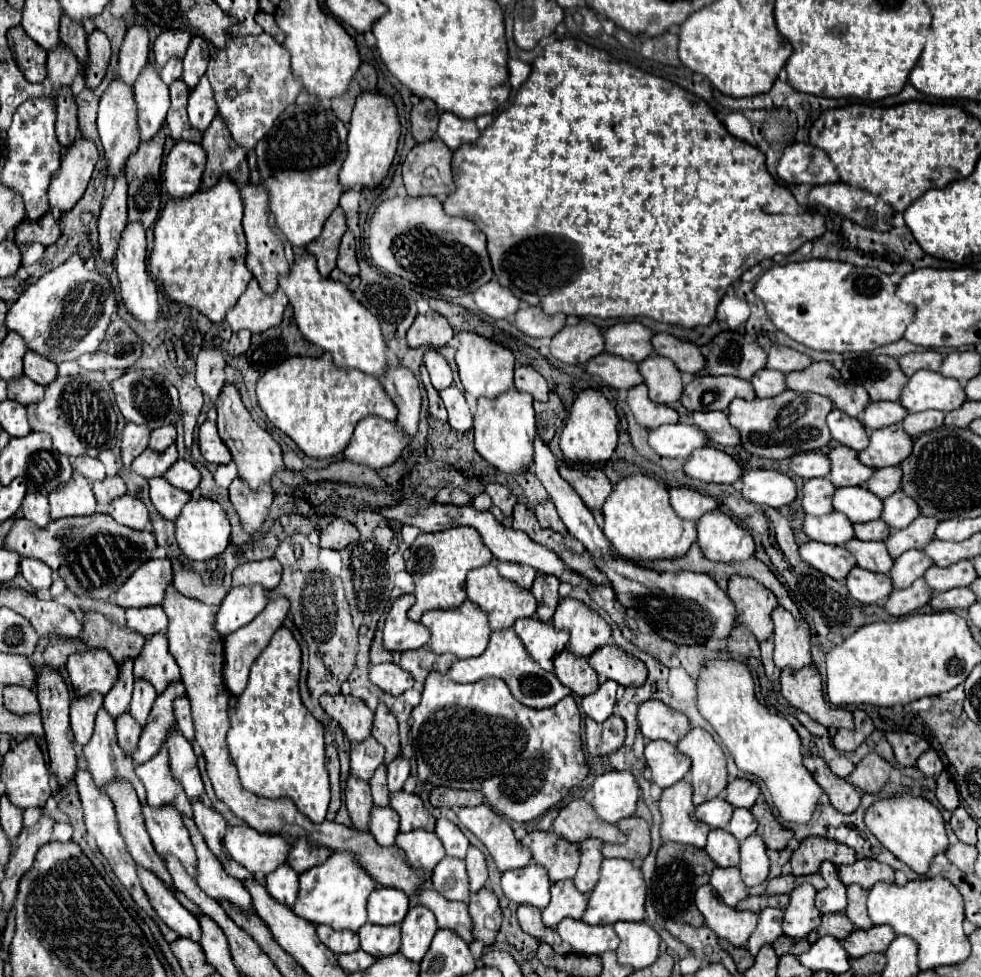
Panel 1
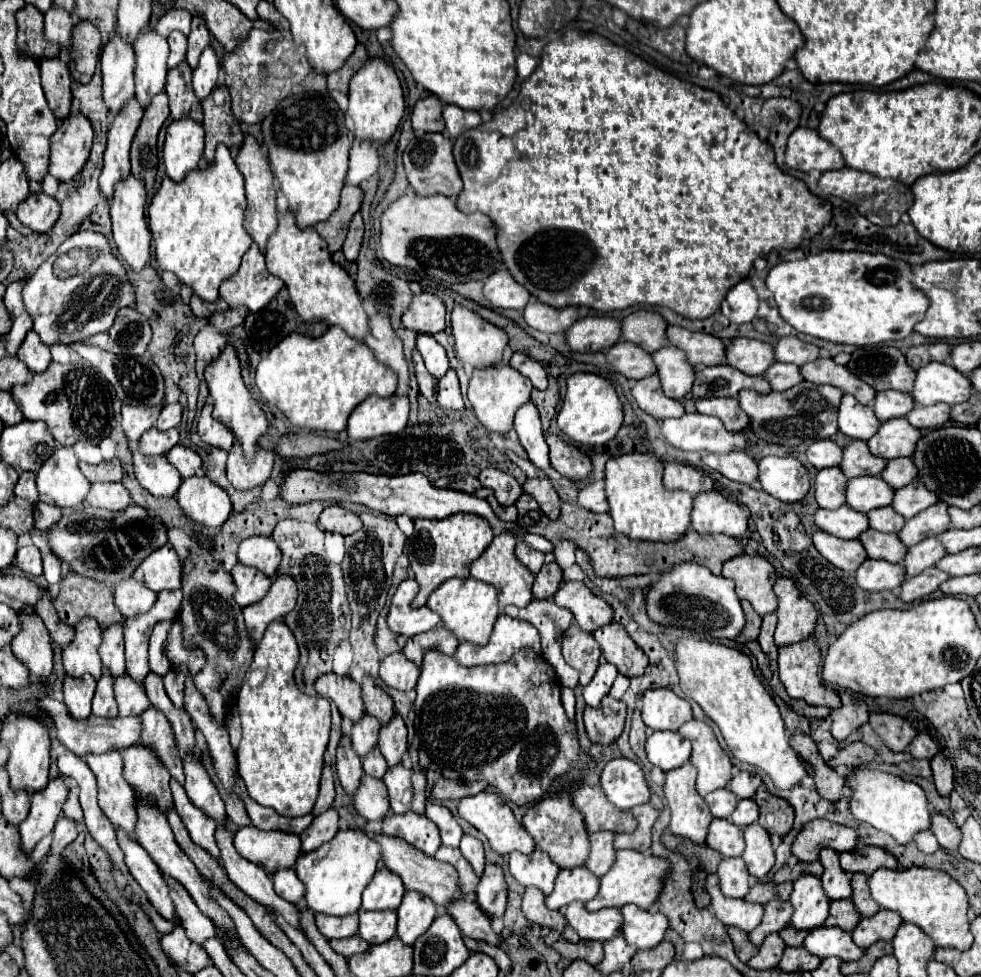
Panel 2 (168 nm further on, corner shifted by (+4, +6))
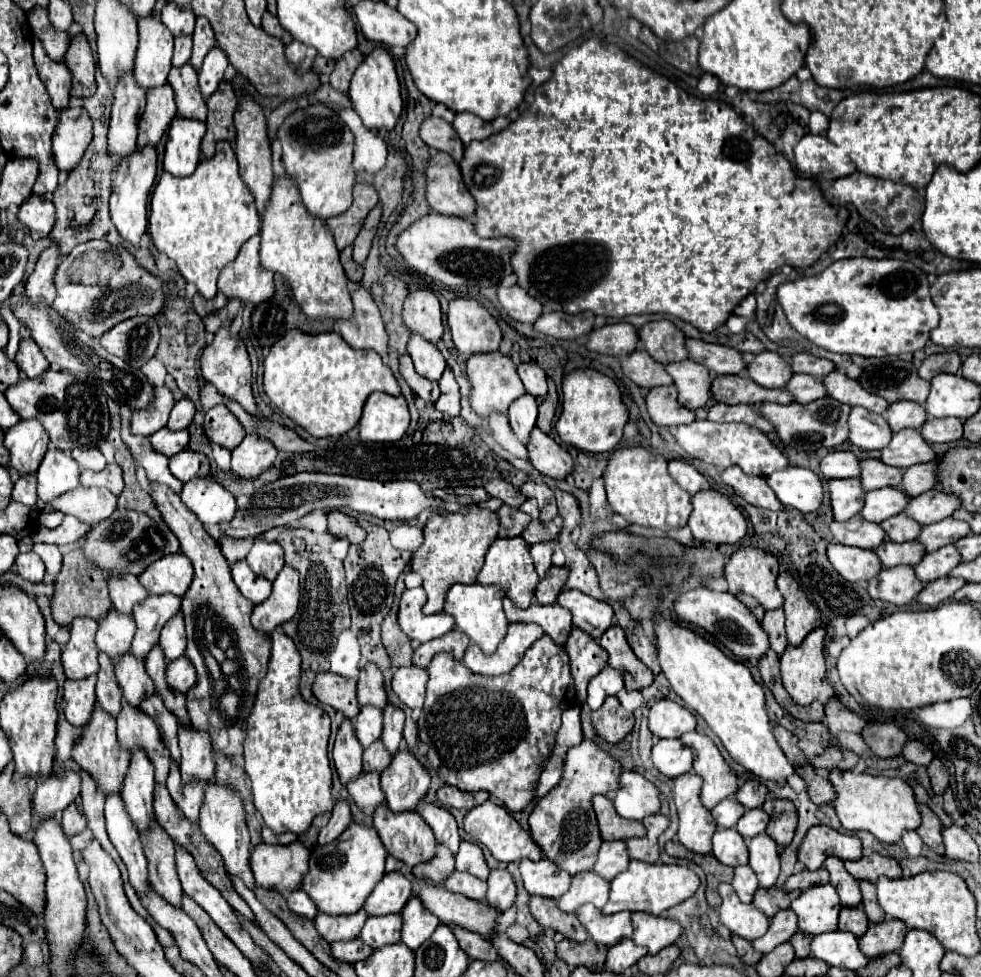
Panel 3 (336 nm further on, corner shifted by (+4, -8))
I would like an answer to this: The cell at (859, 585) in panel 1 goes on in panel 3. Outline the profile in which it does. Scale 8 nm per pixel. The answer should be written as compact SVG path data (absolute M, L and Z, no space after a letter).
M894 566L892 570L882 570L868 582L868 592L872 598L896 606L904 606L914 600L922 588L924 584L916 578L912 566Z

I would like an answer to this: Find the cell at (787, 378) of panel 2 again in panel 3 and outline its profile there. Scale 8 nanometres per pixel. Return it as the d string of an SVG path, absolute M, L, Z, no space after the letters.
M794 374L786 384L786 390L792 392L796 402L802 402L802 404L808 404L812 400L826 396L822 378L812 378L808 374Z

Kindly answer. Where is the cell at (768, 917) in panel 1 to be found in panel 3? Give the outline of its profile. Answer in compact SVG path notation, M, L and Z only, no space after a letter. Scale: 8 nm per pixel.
M790 908L780 910L780 912L770 920L768 932L766 932L762 938L756 938L756 940L752 942L752 946L754 946L758 952L768 954L768 952L774 950L778 944L788 942L788 940L794 936L796 930L798 930L798 918L796 918L796 914L794 914Z

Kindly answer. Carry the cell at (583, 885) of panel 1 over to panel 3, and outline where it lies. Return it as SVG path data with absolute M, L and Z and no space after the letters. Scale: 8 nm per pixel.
M612 840L612 842L602 842L598 860L594 864L596 874L604 876L606 880L612 880L616 874L624 872L630 864L628 858L628 848L624 840Z

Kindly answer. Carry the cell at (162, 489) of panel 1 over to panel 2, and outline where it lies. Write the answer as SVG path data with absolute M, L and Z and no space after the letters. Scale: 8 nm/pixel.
M134 448L134 474L142 488L146 488L156 498L172 498L182 482L180 474L166 456L144 456Z

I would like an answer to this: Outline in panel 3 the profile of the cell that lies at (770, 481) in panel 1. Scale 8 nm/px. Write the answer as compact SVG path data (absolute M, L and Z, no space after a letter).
M792 466L790 470L770 474L766 482L784 506L796 508L802 514L816 512L822 504L824 498L822 482L820 476L810 468Z

